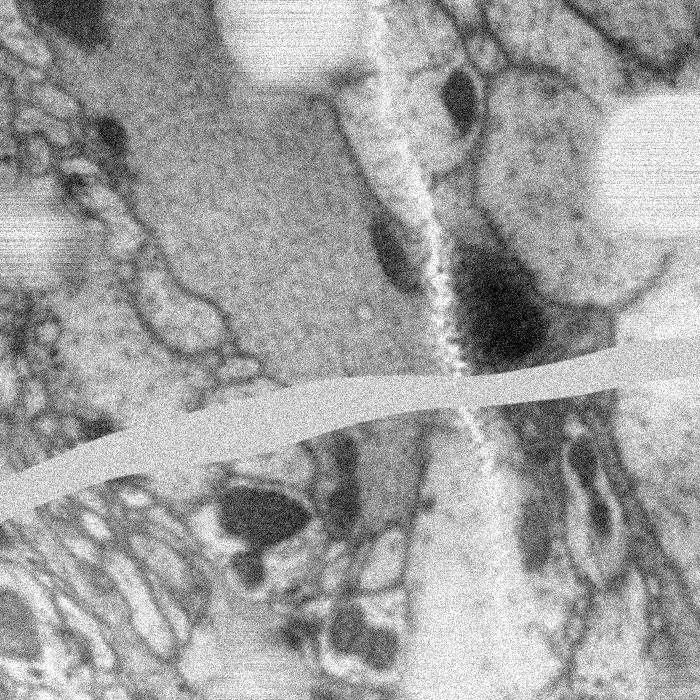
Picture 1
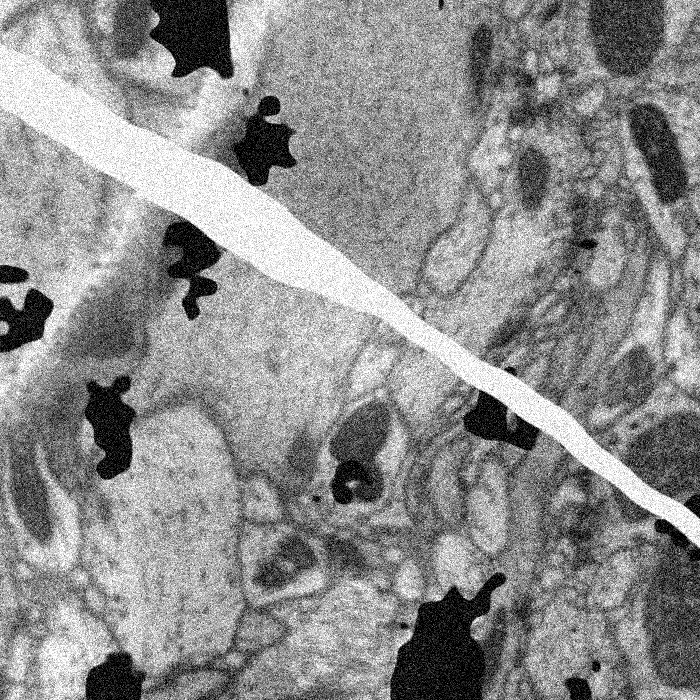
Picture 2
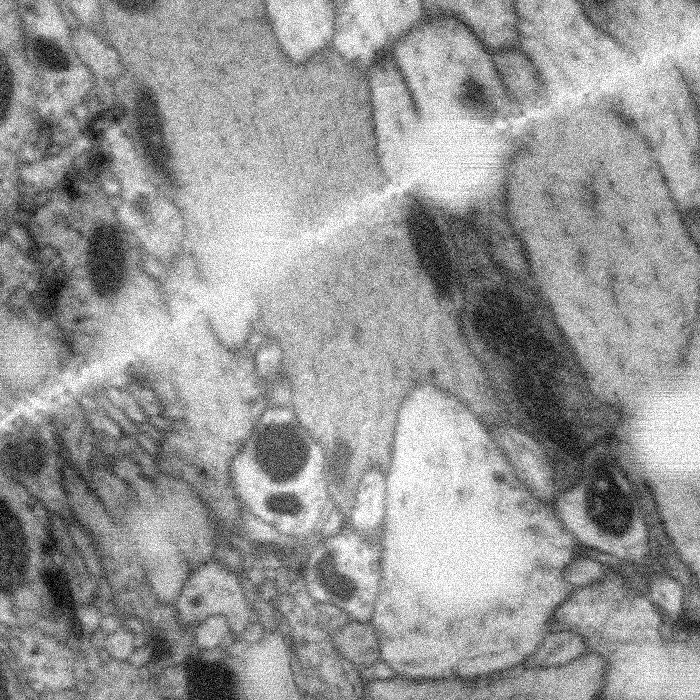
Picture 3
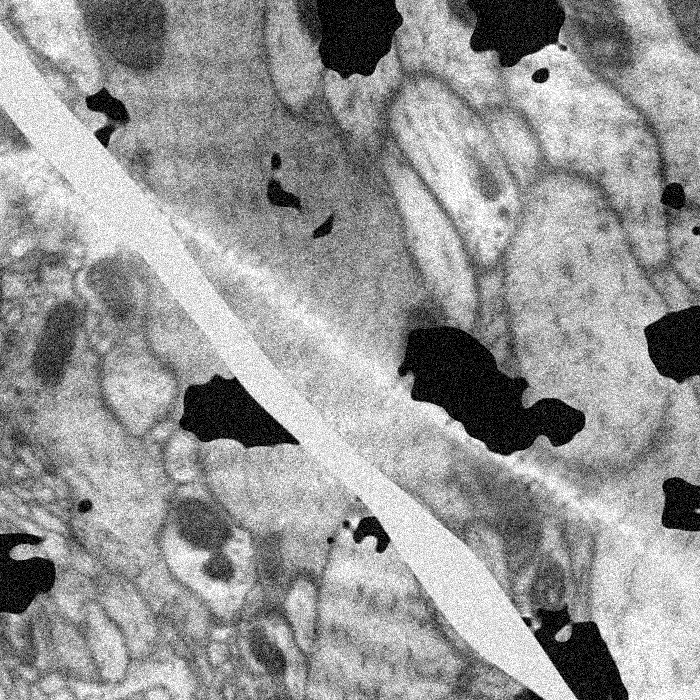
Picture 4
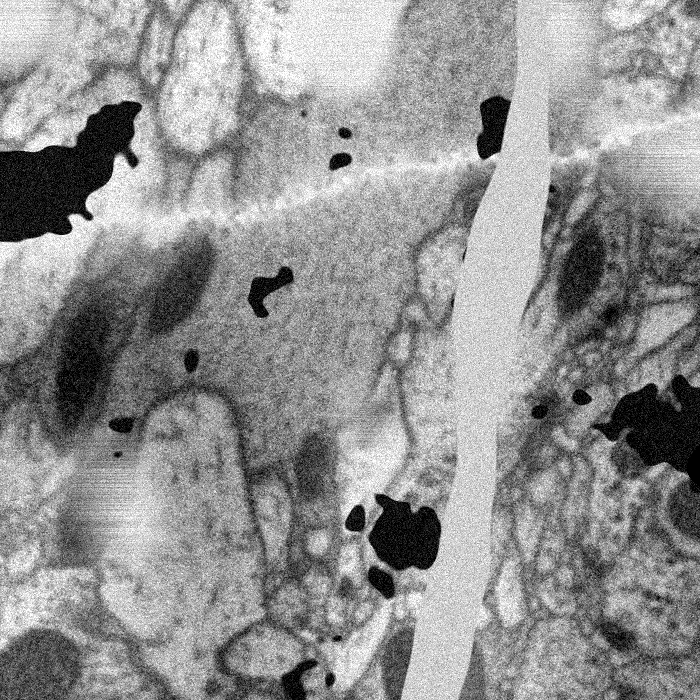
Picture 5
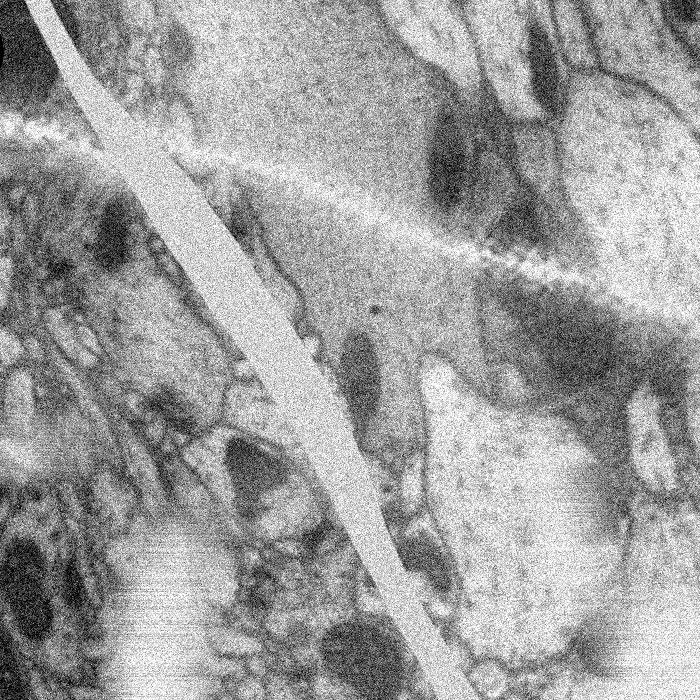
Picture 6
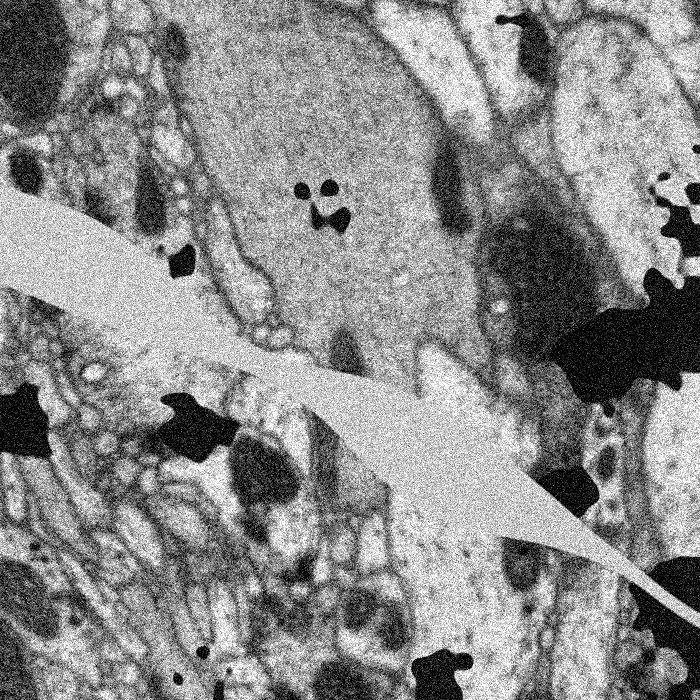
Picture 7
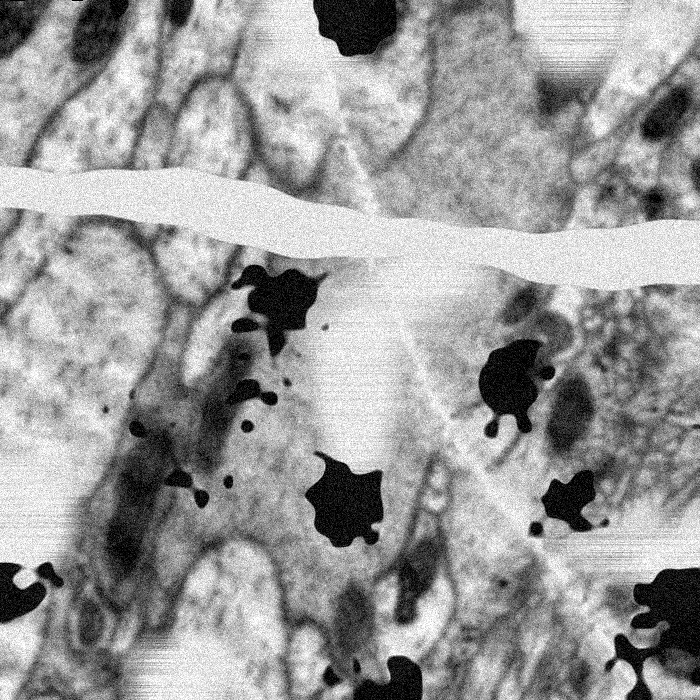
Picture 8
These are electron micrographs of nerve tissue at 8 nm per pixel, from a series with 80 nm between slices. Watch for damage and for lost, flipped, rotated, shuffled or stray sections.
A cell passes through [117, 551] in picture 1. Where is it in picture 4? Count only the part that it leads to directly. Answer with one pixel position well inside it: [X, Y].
[112, 658]

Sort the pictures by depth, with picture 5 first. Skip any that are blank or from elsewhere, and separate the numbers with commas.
5, 8, 4, 3, 2, 1, 7, 6

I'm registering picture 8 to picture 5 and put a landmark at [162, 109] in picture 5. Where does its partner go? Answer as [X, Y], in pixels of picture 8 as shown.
[156, 278]

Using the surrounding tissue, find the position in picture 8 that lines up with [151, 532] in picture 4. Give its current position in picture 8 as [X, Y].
[467, 562]

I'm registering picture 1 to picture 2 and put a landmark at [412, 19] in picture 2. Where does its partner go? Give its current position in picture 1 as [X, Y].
[198, 123]

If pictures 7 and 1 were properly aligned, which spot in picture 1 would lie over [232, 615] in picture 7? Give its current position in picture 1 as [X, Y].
[214, 628]

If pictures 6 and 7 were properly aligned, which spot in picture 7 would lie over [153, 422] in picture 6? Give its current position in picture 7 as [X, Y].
[127, 453]

